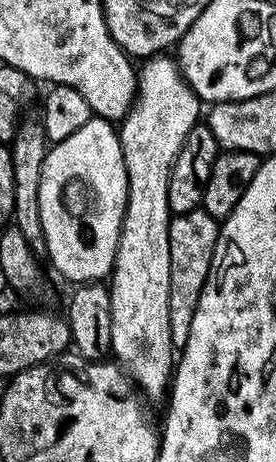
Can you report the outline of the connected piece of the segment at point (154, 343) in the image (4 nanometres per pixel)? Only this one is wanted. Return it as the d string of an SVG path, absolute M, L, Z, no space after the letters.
M157 54L145 59L143 64L144 69L141 67L138 72L135 103L133 103L132 109L128 111L127 116L124 117L118 128L120 145L122 146L122 158L128 171L128 205L124 208L124 228L120 231L120 241L116 251L116 264L112 267L112 275L110 277L110 291L112 294L112 356L119 361L124 371L134 381L135 387L147 399L149 396L152 400L160 400L163 396L165 399L169 395L174 375L174 349L170 338L170 310L168 309L168 299L170 298L170 238L168 237L168 221L170 213L166 190L170 186L170 170L174 166L174 158L178 154L178 150L182 150L182 142L186 142L186 134L190 134L190 130L201 119L202 108L200 112L200 107L202 107L202 101L196 95L196 91L184 81L184 75L180 73L180 65L171 55Z

